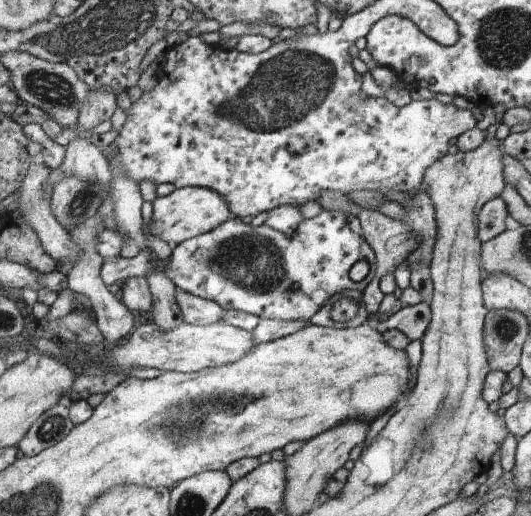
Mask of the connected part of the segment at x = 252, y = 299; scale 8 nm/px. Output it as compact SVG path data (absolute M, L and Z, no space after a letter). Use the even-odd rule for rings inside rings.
M323 210L317 217L305 219L300 223L300 226L296 229L294 233L286 235L284 233L275 231L272 228L268 228L265 223L259 227L252 228L249 224L242 223L238 217L233 217L227 223L224 223L221 227L218 227L215 231L200 235L199 237L187 240L182 244L176 245L172 248L172 253L167 261L163 263L159 260L154 252L151 252L149 249L142 251L137 257L132 259L122 259L122 257L114 258L107 260L103 265L101 270L101 279L104 281L104 284L110 288L116 283L122 283L123 281L128 280L129 278L134 277L144 277L146 278L149 274L152 274L156 270L163 272L169 279L174 281L174 284L184 292L187 292L191 295L196 295L206 300L211 300L219 304L225 311L226 310L235 310L240 312L245 312L248 314L255 314L260 319L272 319L272 320L287 320L287 321L299 321L303 320L304 322L311 322L311 320L328 304L330 304L334 299L338 298L340 293L344 292L346 289L349 291L358 291L364 292L369 287L369 281L372 279L371 275L375 275L377 271L377 256L375 255L374 249L368 244L368 241L364 236L354 233L350 229L350 221L348 221L349 214L344 213L344 211L325 211ZM366 260L370 266L371 275L366 279L362 280L359 283L354 283L350 279L350 269L358 263L358 261Z

